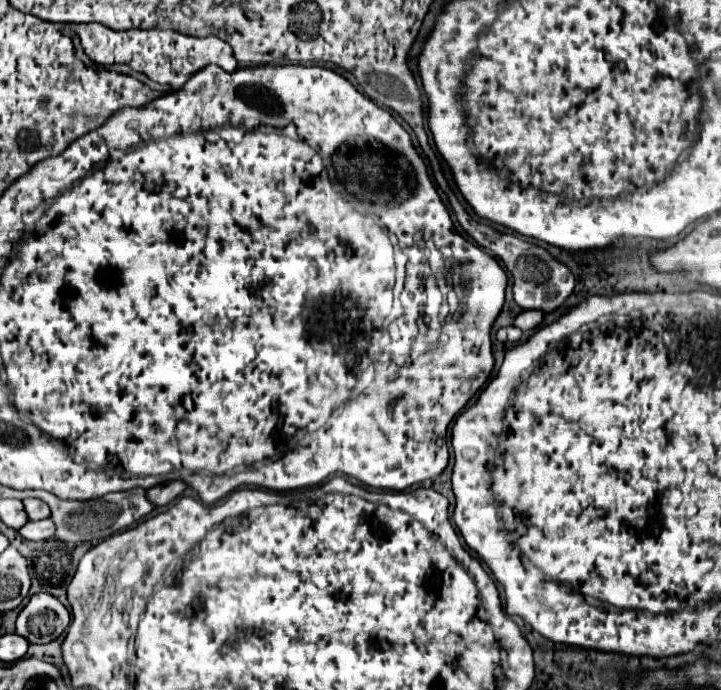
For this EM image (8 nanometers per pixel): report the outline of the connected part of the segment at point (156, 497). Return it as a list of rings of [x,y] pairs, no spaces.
[[[166,482],[166,484],[158,484],[158,486],[150,488],[150,490],[146,492],[146,496],[148,496],[148,500],[150,500],[156,508],[160,508],[160,506],[170,504],[174,498],[178,498],[178,496],[184,492],[184,488],[186,488],[184,482]]]

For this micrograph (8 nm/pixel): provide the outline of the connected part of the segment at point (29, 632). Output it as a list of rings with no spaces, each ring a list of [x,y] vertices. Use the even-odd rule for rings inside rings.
[[[34,594],[16,618],[16,634],[28,642],[48,642],[64,634],[70,624],[70,612],[52,594]]]

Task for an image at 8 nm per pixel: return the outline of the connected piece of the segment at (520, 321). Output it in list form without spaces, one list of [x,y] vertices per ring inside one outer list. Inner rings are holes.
[[[524,310],[514,318],[514,326],[522,330],[532,330],[542,322],[542,312],[540,310]]]

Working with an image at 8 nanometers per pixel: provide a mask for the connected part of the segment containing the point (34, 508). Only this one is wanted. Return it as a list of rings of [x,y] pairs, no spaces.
[[[26,498],[24,502],[24,510],[28,512],[28,520],[44,520],[50,516],[50,508],[36,498]]]

